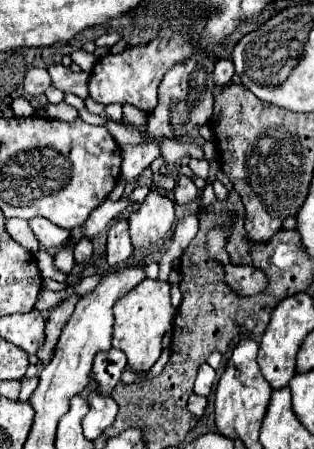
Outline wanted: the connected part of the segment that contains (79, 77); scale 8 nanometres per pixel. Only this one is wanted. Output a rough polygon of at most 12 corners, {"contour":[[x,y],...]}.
{"contour":[[64,65],[48,69],[62,93],[88,97],[88,73],[72,73]]}

